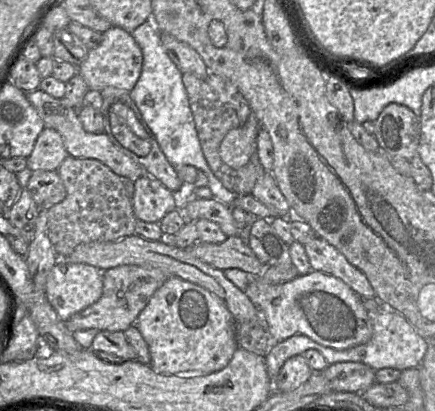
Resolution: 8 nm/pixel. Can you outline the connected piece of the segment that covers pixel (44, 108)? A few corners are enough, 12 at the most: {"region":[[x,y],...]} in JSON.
{"region":[[39,88],[26,93],[70,156],[99,160],[132,182],[146,174],[78,110]]}

